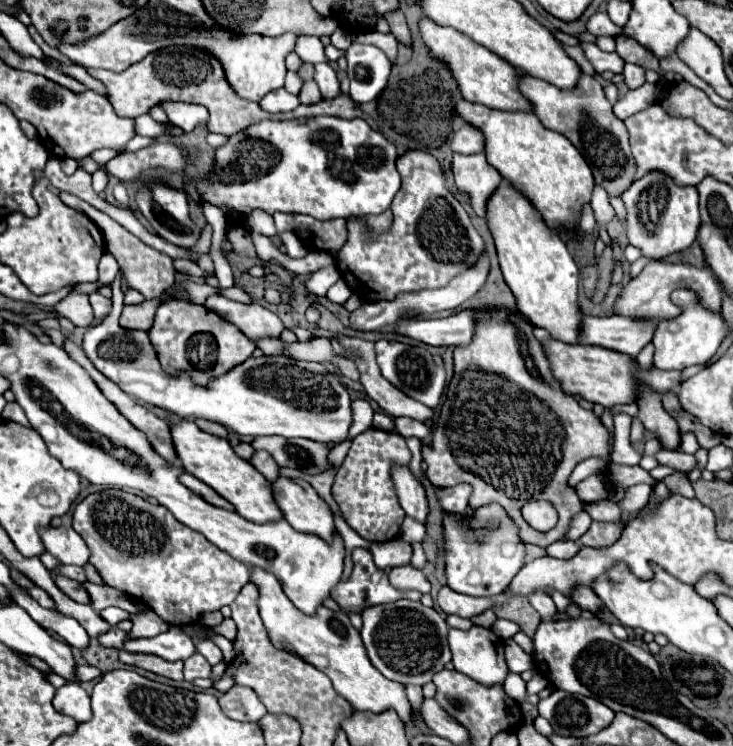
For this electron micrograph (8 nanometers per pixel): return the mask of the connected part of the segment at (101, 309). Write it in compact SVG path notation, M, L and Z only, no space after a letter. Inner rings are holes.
M93 292L93 294L89 294L89 302L91 302L91 306L93 306L95 318L103 320L103 318L109 316L109 312L111 312L111 300L109 300L109 298Z

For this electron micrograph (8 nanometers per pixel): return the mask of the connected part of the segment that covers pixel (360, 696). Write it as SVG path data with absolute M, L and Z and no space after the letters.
M251 568L251 574L251 582L255 582L261 592L259 612L263 624L269 630L269 636L277 648L293 652L305 662L325 672L331 678L333 688L353 706L353 710L367 710L373 714L395 710L403 724L413 722L413 710L409 706L405 686L387 680L385 676L381 676L381 672L377 672L377 668L373 668L359 630L349 622L349 616L345 612L333 612L321 606L315 616L307 616L293 606L293 602L285 596L279 580L273 574L261 568Z

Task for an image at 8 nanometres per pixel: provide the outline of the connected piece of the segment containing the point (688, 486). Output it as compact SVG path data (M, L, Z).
M676 472L663 479L667 488L676 494L680 494L686 498L694 498L695 492L690 480L683 472Z

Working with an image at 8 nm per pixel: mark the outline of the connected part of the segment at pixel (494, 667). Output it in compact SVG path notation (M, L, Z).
M473 626L469 630L451 628L449 646L451 646L451 654L453 654L453 666L457 672L477 680L479 684L487 684L487 686L505 682L505 678L509 674L504 656L505 642L490 628L483 628L483 626Z

